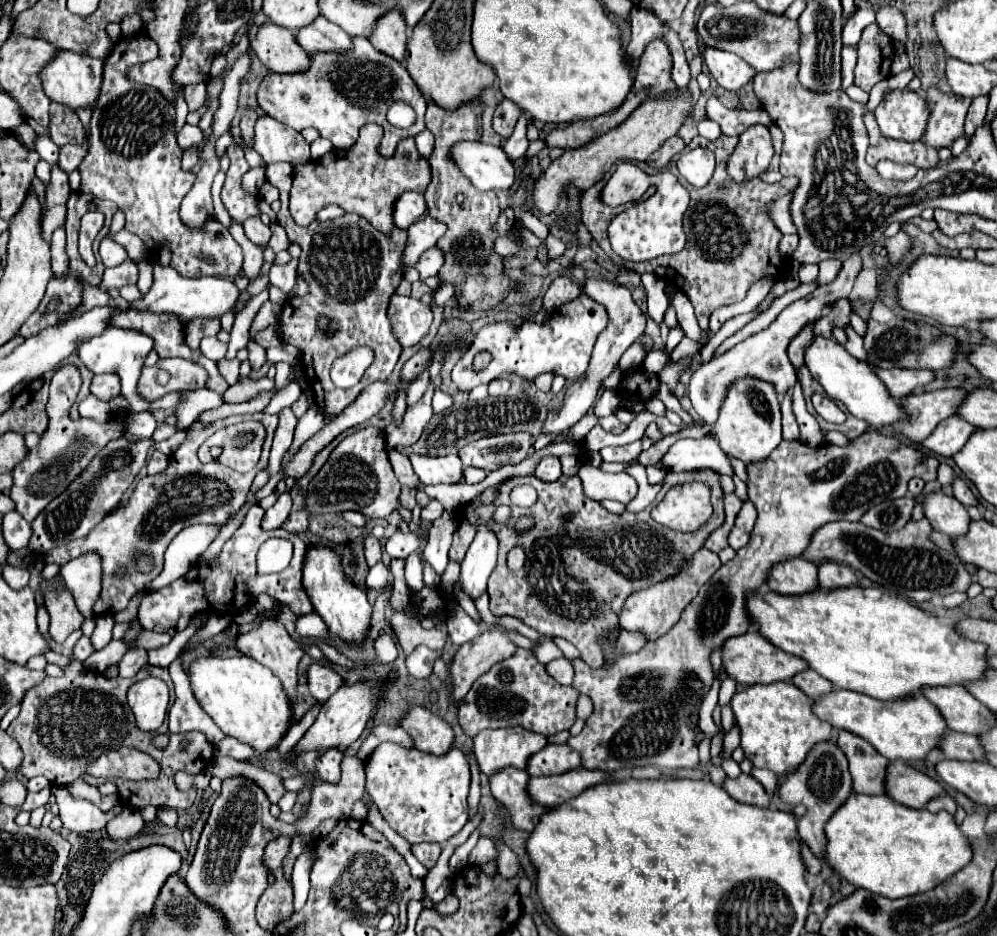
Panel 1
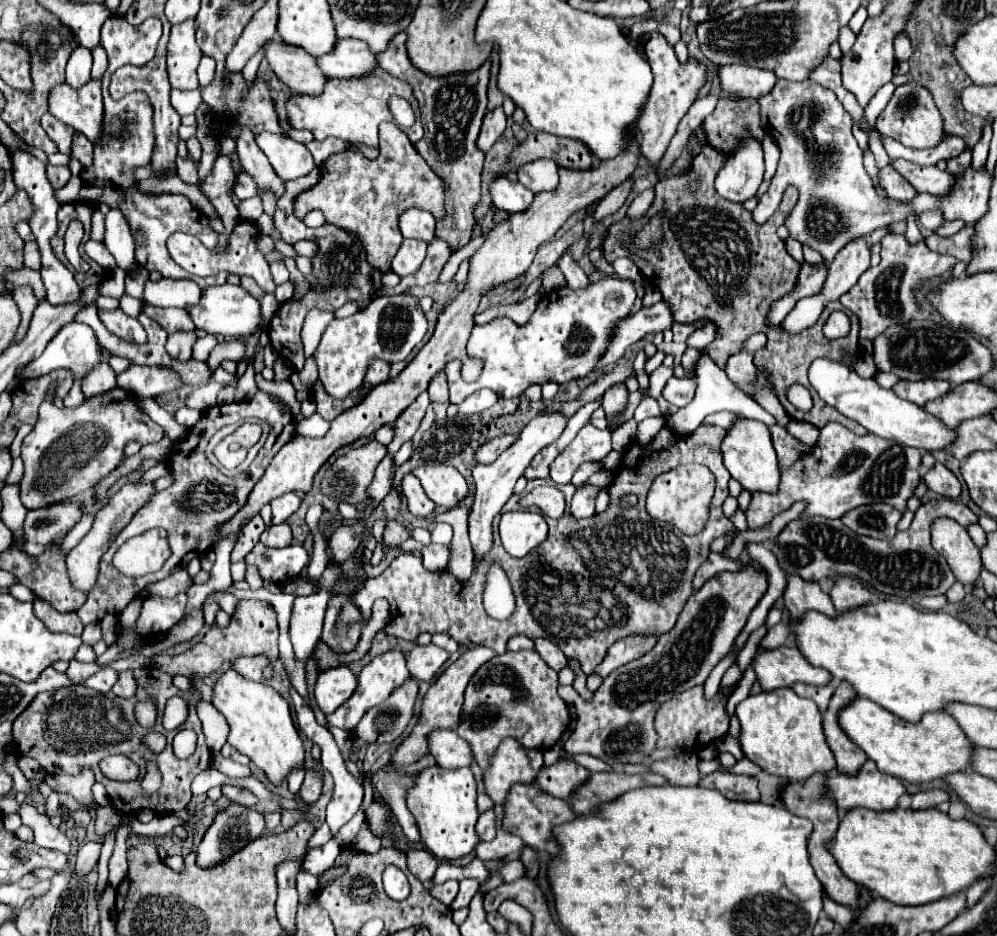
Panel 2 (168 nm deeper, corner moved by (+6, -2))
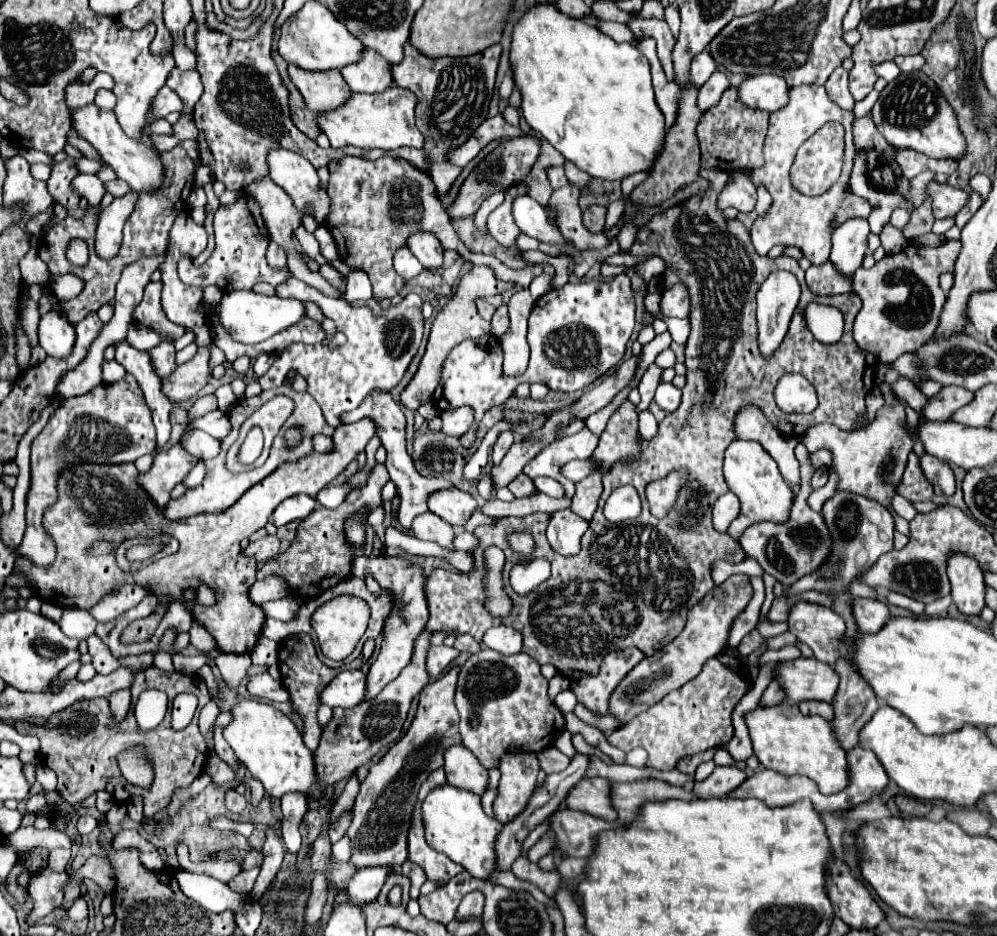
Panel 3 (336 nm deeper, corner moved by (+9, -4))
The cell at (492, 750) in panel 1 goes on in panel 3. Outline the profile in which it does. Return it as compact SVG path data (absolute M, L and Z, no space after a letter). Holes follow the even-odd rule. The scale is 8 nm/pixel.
M507 753L501 759L499 795L493 803L493 815L501 823L513 821L529 803L539 773L535 753Z

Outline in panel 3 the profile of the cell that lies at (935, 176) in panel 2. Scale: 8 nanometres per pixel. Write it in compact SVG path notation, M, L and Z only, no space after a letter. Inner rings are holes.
M929 183L927 193L933 197L933 215L935 219L947 219L955 217L969 201L969 193L949 187L949 185L939 185L939 183Z

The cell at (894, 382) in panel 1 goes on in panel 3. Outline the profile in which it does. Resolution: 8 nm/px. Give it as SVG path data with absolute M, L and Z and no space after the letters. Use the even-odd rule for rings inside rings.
M945 387L939 395L931 397L929 403L923 409L923 415L929 421L951 421L953 413L961 409L963 405L971 403L975 393L963 389L963 387Z

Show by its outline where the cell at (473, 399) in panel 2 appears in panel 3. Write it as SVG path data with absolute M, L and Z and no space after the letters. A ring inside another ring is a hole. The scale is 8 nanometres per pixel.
M459 407L459 409L447 409L441 413L441 433L449 437L459 437L467 431L471 425L471 409L469 407Z

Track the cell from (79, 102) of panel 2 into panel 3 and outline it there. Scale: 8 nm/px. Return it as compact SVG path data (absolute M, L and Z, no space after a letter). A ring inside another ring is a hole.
M95 103L85 105L85 107L73 111L73 129L83 139L89 139L89 143L93 147L97 147L97 151L101 153L101 159L107 161L115 169L117 177L127 181L133 191L137 191L137 193L155 193L161 187L163 177L165 177L165 167L159 159L159 153L153 151L151 147L147 147L143 141L129 139L121 131L121 127L115 119L115 113L101 111L101 109L97 109Z

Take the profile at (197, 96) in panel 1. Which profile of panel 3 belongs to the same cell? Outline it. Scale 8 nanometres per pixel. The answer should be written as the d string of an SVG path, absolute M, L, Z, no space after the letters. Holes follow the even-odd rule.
M173 69L167 79L167 87L171 87L181 97L181 101L183 101L181 115L189 115L191 109L195 107L195 103L203 95L203 83L201 83L199 73L195 69L193 71Z

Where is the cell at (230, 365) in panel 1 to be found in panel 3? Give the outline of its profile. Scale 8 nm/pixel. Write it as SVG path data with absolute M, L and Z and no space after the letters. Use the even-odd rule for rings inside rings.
M113 359L113 361L103 361L103 383L115 383L125 375L125 369Z

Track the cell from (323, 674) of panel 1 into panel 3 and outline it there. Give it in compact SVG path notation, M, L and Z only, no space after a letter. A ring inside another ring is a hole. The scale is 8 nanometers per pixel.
M341 671L323 691L321 703L327 707L355 707L365 701L367 675L363 671Z

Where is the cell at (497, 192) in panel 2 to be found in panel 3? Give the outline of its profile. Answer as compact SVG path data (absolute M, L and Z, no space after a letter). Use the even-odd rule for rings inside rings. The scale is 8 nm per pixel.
M525 195L525 197L519 197L515 199L513 203L513 217L515 217L515 223L517 227L541 241L541 243L549 243L549 245L561 245L565 247L565 253L571 253L571 243L561 235L561 231L557 229L557 225L553 225L547 217L547 213L543 213L545 207L541 207L533 197Z

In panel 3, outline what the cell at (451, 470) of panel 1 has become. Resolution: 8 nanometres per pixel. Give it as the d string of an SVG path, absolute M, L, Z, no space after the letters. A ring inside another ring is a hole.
M461 489L437 491L429 499L429 511L439 515L443 521L447 521L453 527L465 527L465 523L469 521L475 509L477 501Z

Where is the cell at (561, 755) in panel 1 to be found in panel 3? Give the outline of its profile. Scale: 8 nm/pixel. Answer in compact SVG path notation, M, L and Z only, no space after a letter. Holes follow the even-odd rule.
M601 777L579 781L569 791L567 805L575 811L583 811L607 821L617 819L617 811L611 803L611 783Z

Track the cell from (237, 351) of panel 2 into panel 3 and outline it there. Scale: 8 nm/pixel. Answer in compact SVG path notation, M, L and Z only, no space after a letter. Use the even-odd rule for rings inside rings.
M199 349L191 361L179 365L169 377L161 379L161 387L171 403L181 403L197 395L209 377L209 355Z

